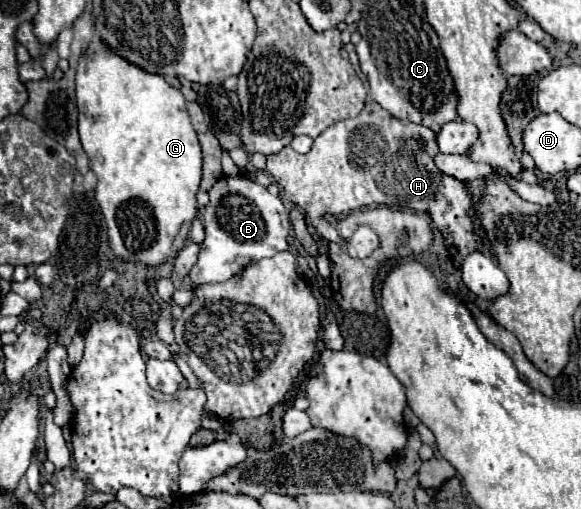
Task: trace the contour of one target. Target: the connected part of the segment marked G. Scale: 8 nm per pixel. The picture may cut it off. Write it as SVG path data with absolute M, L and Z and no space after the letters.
M100 44L100 48L96 50L96 54L90 58L88 54L80 56L78 62L78 70L76 70L76 104L78 104L78 132L80 132L80 140L84 146L84 152L90 158L90 168L96 172L98 176L98 186L96 186L96 200L102 208L106 226L108 226L108 236L110 236L110 246L114 250L114 254L122 260L134 260L146 266L160 266L166 260L172 260L176 256L176 252L184 246L186 238L188 238L188 230L192 226L192 220L198 214L198 202L196 202L196 192L200 186L202 178L202 152L201 146L194 132L192 124L190 124L190 116L186 110L186 100L184 94L180 90L176 90L174 86L170 86L164 76L160 74L150 74L146 70L142 70L140 66L128 62L124 56L120 56L116 50L112 50L106 44Z

